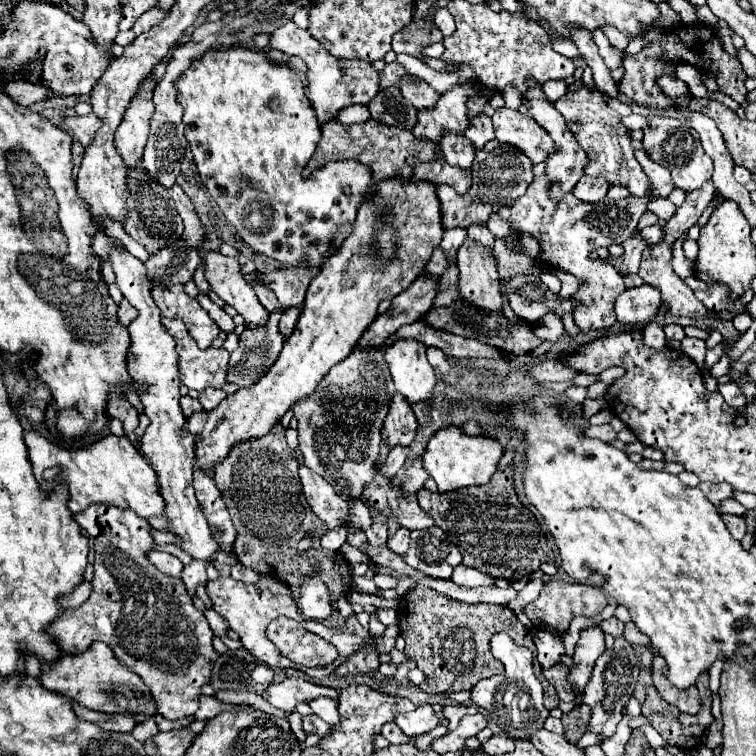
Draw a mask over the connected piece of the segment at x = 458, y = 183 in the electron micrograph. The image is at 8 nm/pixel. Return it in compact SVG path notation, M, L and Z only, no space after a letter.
M442 156L428 160L428 162L418 162L414 166L414 178L418 180L430 180L434 184L450 184L458 194L468 192L470 188L470 176L466 176L466 172L462 172L462 168L454 168L450 164L446 164L446 160Z

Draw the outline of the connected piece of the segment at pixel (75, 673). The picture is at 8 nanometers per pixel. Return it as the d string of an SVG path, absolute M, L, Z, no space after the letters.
M94 642L84 654L62 654L60 660L54 664L42 664L40 682L46 690L62 694L68 700L78 702L90 710L106 714L128 714L134 716L138 724L146 722L158 712L158 704L150 688L146 688L144 680L138 674L130 672L126 666L122 666L104 642Z

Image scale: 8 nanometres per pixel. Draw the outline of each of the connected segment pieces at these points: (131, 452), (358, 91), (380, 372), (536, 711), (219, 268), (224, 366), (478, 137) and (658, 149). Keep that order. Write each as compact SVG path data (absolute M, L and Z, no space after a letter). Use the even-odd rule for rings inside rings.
M28 430L24 434L26 446L28 446L28 454L30 454L30 462L34 468L34 476L38 480L38 484L44 490L44 484L64 484L68 488L70 500L68 500L68 508L72 514L78 514L82 510L86 510L86 506L90 504L110 504L110 506L118 506L118 508L130 508L134 510L140 518L160 518L164 516L164 508L166 502L160 496L160 488L158 488L158 478L156 472L152 470L152 466L142 458L142 454L132 446L132 442L124 436L106 436L98 442L94 442L88 448L80 448L80 450L66 450L60 448L52 442L48 442L48 438L44 438L40 432ZM50 466L58 466L62 468L62 472L66 476L58 476L54 480L44 480L42 472Z
M294 22L284 24L278 28L278 32L270 34L270 48L280 50L284 54L294 54L302 58L308 66L308 98L316 110L316 116L320 122L326 122L334 118L334 114L350 104L368 104L376 92L380 90L378 72L372 68L370 62L364 60L336 60L336 56L330 56L326 48L322 48L320 40L314 40L308 30L298 28Z
M358 346L346 356L346 360L330 368L306 400L298 400L292 408L294 418L298 420L304 464L324 476L342 498L360 498L362 488L374 478L374 464L382 440L382 422L394 392L396 388L384 358L384 346ZM358 438L364 438L364 442L356 442Z
M496 634L490 640L492 654L502 660L506 672L502 676L494 676L488 680L480 680L472 688L472 704L480 706L492 724L508 734L514 740L530 740L542 726L544 720L548 718L548 708L544 706L544 696L542 696L542 686L536 680L532 672L532 652L528 648L516 646L508 634Z
M206 250L202 254L206 264L206 280L210 288L230 306L238 310L250 324L264 324L268 312L260 306L254 290L246 284L242 266L236 258L228 258L218 250Z
M162 318L162 326L176 340L180 354L180 380L184 386L202 392L206 388L222 388L226 384L230 354L224 348L210 346L206 350L200 350L180 320Z
M478 114L476 118L470 118L470 124L468 124L464 136L468 140L472 140L474 146L484 146L488 140L494 140L492 120L486 114Z
M648 114L646 120L648 120L648 126L642 128L642 132L644 132L642 144L644 144L646 152L650 154L650 158L654 158L658 164L670 168L676 188L692 192L692 190L700 188L706 180L710 180L710 176L712 176L712 160L710 160L710 156L706 156L706 152L704 152L704 148L702 148L698 138L692 138L688 132L678 132L680 138L676 138L676 136L672 138L672 134L676 134L676 124L672 128L672 124L668 124L666 116Z

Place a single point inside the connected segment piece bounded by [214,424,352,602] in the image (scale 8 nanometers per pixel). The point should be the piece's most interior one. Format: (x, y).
(259, 482)

